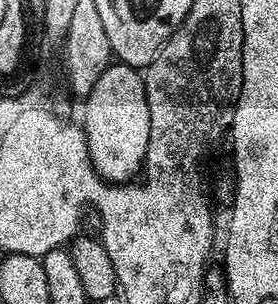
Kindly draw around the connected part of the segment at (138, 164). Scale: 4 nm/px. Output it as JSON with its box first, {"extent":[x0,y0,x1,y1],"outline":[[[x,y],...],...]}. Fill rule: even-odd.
{"extent":[81,64,153,184],"outline":[[[112,64],[107,67],[105,72],[93,84],[93,88],[85,95],[87,102],[83,106],[83,122],[81,129],[87,141],[87,156],[91,161],[91,166],[96,174],[104,182],[112,184],[126,184],[136,177],[135,173],[139,169],[144,169],[147,160],[147,145],[153,133],[151,127],[152,103],[149,101],[148,87],[143,87],[143,78],[138,69],[134,66],[122,64]]]}

